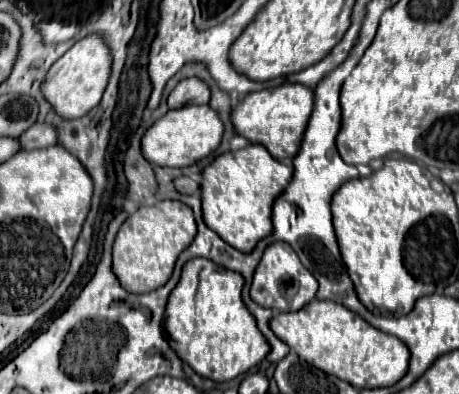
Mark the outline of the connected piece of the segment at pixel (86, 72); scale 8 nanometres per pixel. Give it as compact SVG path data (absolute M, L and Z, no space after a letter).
M91 34L79 42L75 42L45 74L45 80L41 84L43 98L51 104L51 108L67 120L75 120L85 116L91 108L95 108L105 92L107 80L111 74L111 56L109 48L105 46L103 38L97 34Z

